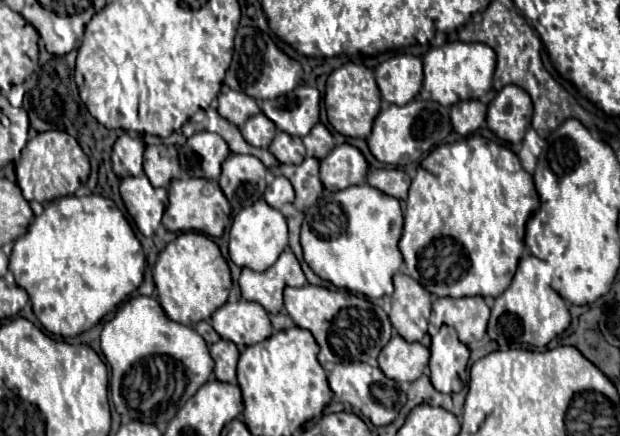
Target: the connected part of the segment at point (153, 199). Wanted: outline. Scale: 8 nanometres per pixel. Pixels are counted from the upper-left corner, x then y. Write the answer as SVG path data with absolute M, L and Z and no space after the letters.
M142 174L120 182L120 196L128 212L134 216L138 230L148 238L154 236L168 206L168 192L164 188L154 188Z

